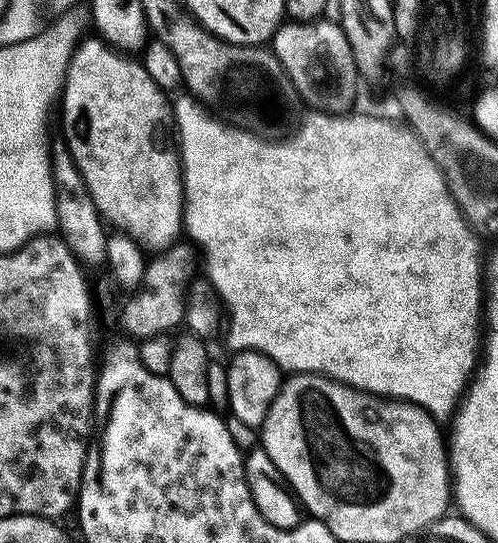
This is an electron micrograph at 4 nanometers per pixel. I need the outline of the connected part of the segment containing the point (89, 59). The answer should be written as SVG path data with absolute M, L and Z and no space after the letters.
M101 38L93 39L86 40L83 44L81 41L75 47L74 54L70 57L70 64L66 68L66 83L63 84L60 93L60 99L62 99L63 132L61 132L61 135L65 139L67 149L70 151L71 158L74 159L76 167L78 167L79 173L83 176L92 202L98 208L98 211L104 214L105 219L107 221L110 219L116 223L114 225L127 230L139 244L145 246L147 249L165 250L179 239L180 233L184 228L182 222L182 189L180 187L180 156L172 147L171 141L170 144L166 141L166 120L168 124L168 117L172 112L168 100L166 104L167 93L160 86L156 86L156 82L152 82L152 78L148 78L148 70L137 59L123 54L119 49L107 44Z

